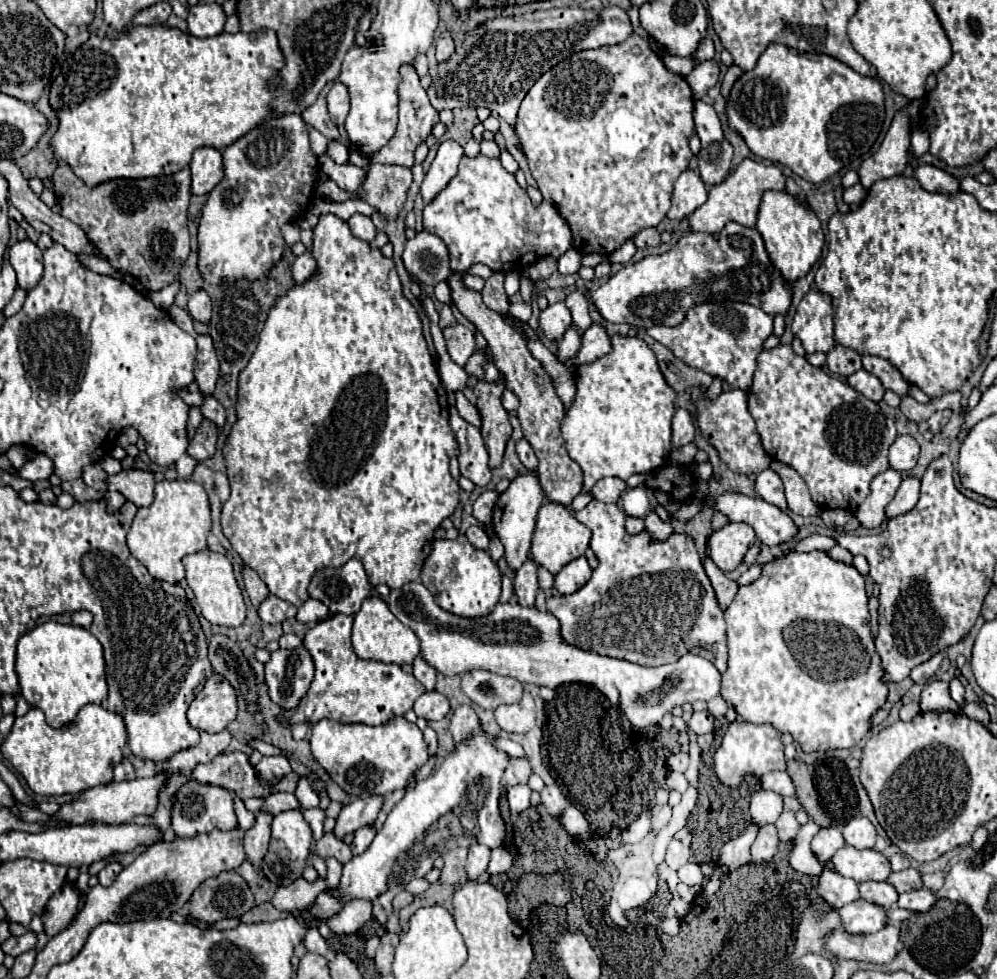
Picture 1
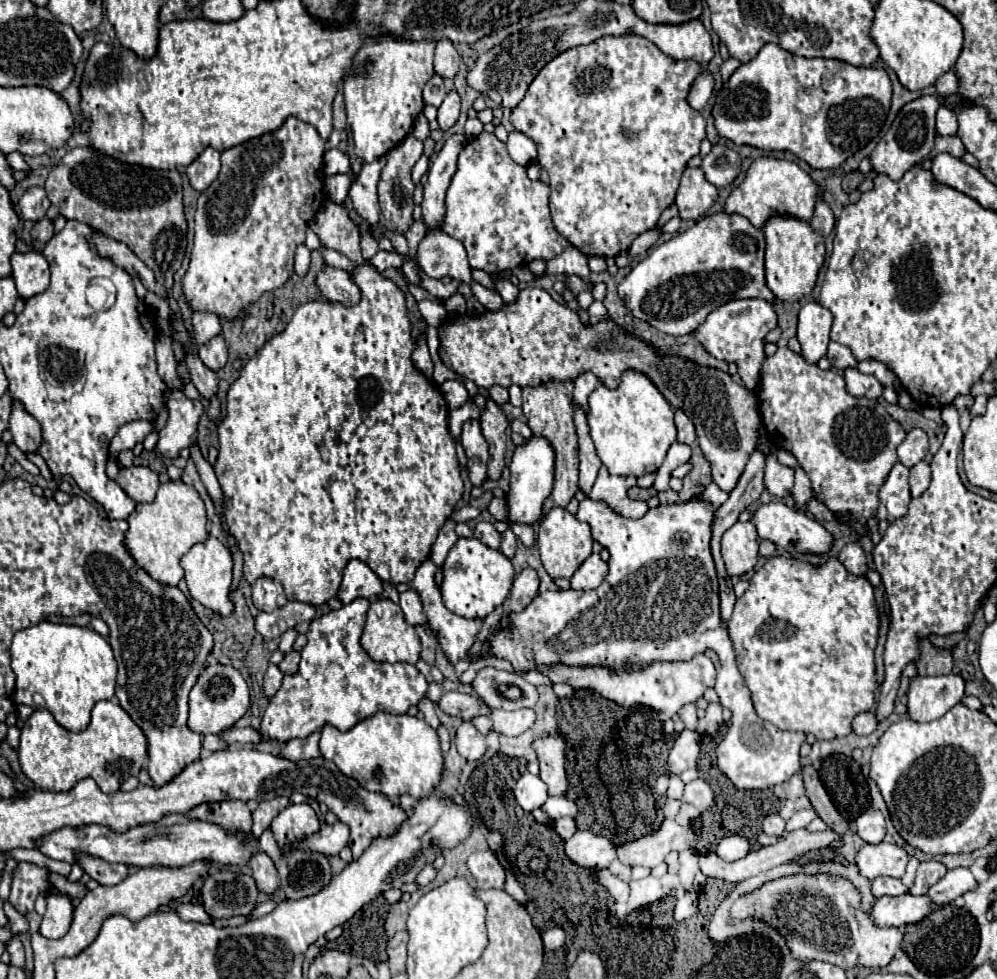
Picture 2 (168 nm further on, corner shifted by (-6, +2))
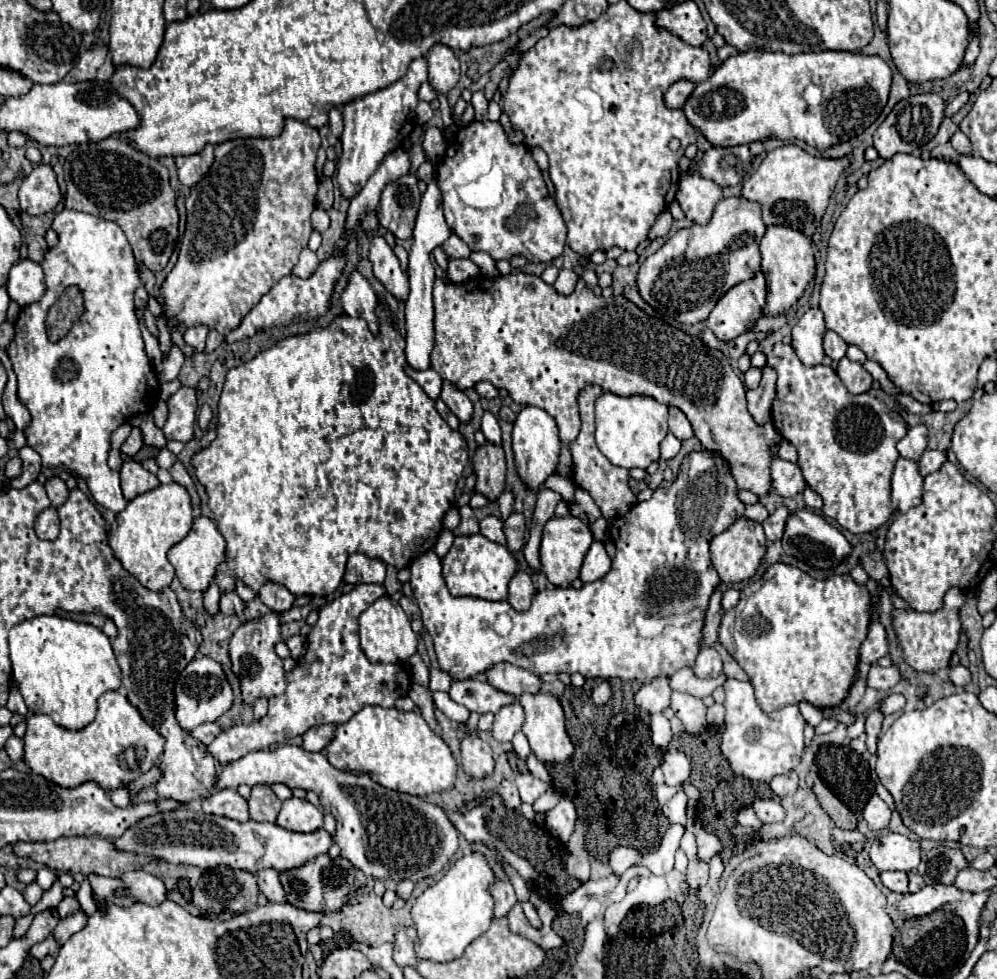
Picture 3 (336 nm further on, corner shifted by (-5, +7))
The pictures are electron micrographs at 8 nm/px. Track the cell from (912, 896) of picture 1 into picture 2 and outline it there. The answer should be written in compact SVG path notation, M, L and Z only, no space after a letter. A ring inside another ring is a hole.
M956 867L956 869L950 869L946 877L940 879L936 885L932 885L932 889L928 891L928 897L932 897L934 903L944 905L944 903L952 903L956 897L968 891L974 891L976 887L978 883L972 877L972 871L968 867Z

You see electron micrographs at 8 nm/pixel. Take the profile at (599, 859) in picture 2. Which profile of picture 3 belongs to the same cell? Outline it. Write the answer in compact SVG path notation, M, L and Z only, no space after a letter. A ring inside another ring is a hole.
M563 796L561 802L547 814L547 828L565 844L573 834L573 822L567 820L567 812L573 812L573 804L569 804L569 798Z

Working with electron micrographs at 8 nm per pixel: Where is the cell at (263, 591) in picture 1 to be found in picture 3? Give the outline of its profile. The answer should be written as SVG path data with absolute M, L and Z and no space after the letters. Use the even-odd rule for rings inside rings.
M275 582L263 584L263 586L259 588L259 592L257 592L257 598L259 598L265 606L269 606L271 610L277 610L277 612L289 610L291 604L293 604L293 600L295 600L295 596L293 596L287 588L283 588L281 584L275 584Z

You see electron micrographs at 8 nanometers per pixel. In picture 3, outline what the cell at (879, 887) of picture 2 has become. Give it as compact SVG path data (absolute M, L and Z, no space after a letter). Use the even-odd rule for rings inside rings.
M881 872L881 882L893 892L907 892L907 872Z

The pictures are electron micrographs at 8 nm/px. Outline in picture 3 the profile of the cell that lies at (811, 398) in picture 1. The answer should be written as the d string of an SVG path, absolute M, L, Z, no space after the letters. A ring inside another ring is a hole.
M775 344L773 352L767 356L767 364L777 372L777 394L771 408L771 420L781 438L797 448L799 468L803 470L807 486L823 498L823 514L837 520L853 534L865 534L883 526L895 510L889 498L891 474L899 458L895 444L907 434L907 424L901 414L889 410L873 394L849 394L831 366L803 366L789 344Z

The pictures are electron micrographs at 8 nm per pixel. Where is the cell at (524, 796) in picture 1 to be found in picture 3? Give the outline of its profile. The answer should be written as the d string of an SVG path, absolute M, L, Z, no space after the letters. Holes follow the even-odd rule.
M521 772L521 774L517 774L515 784L517 784L517 788L519 788L521 800L527 802L527 804L533 804L541 794L545 794L545 792L551 788L549 782L543 782L541 778L535 778L531 772Z

